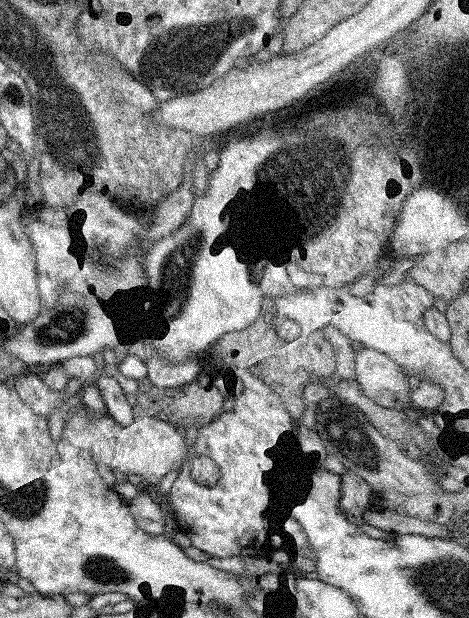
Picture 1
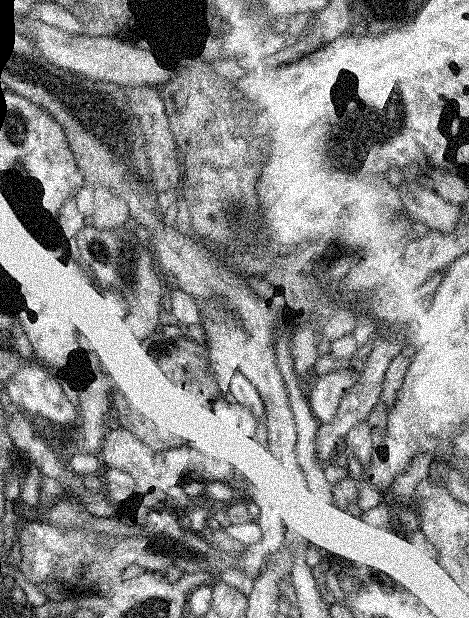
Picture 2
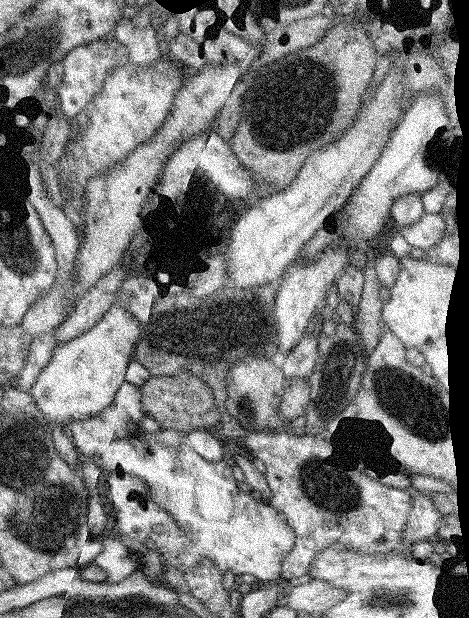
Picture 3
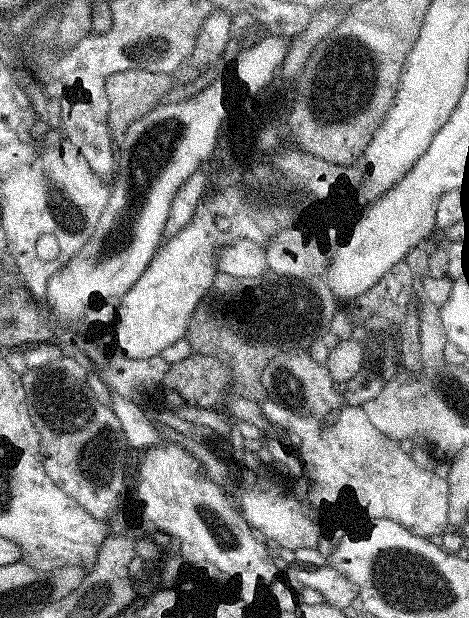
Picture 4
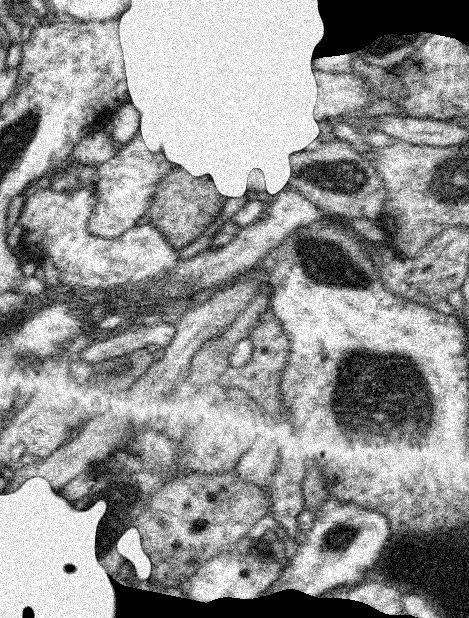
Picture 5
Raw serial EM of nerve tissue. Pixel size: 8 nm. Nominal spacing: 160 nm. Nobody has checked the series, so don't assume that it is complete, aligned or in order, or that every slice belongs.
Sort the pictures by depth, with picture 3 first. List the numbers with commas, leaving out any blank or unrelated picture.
3, 4, 1, 5, 2

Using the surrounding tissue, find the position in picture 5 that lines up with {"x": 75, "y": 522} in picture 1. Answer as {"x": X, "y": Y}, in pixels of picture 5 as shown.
{"x": 83, "y": 82}

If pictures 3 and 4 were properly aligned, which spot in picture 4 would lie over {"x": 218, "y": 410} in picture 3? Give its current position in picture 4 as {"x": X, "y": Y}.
{"x": 255, "y": 384}

